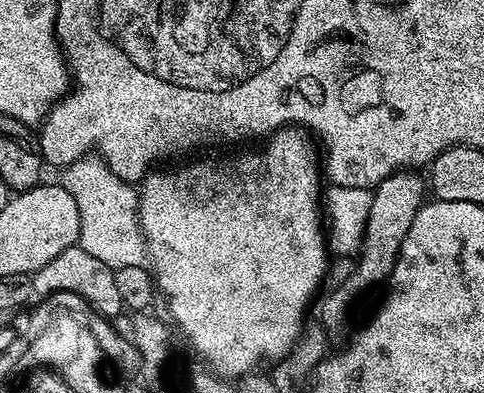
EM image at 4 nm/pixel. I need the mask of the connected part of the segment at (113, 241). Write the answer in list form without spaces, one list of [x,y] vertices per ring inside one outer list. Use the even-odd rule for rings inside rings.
[[[87,154],[67,164],[61,176],[62,187],[72,194],[72,198],[76,198],[76,208],[80,210],[77,247],[88,250],[88,254],[93,254],[109,268],[143,264],[148,249],[142,225],[138,222],[139,189],[131,181],[121,180],[112,174],[105,160],[97,154]]]

